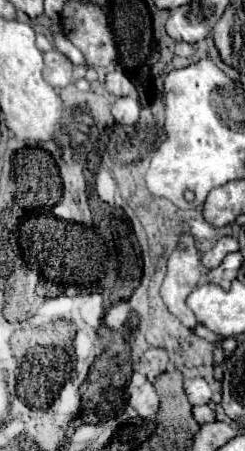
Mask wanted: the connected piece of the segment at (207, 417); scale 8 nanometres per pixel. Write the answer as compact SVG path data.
M200 405L200 407L192 407L192 415L194 419L204 425L204 423L210 423L214 421L214 411L210 409L210 405Z

